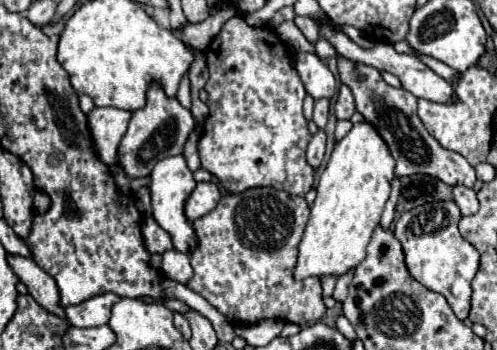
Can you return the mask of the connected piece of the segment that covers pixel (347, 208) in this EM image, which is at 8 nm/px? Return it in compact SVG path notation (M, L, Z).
M357 122L351 132L335 144L329 164L319 178L317 198L311 204L311 216L299 244L299 260L295 266L297 280L307 276L323 278L327 274L341 276L363 260L365 248L389 198L393 178L395 160L385 140L371 122Z

